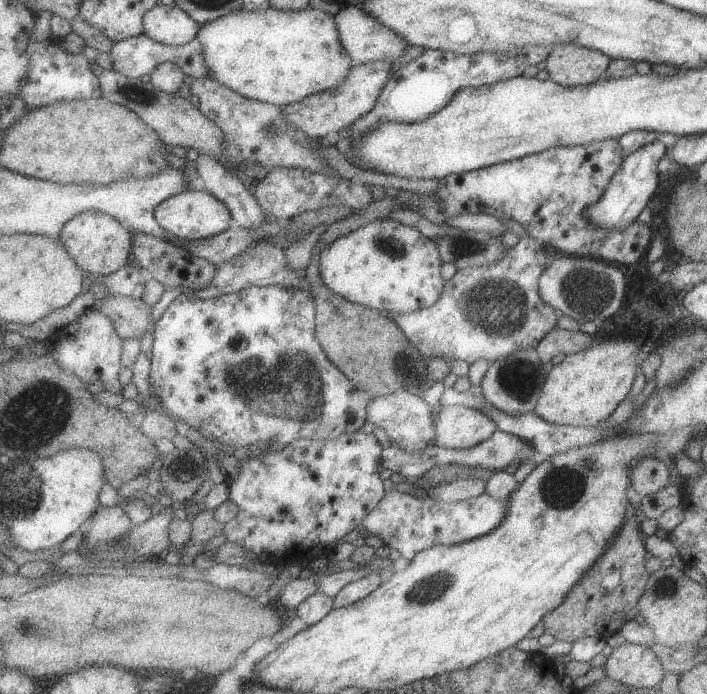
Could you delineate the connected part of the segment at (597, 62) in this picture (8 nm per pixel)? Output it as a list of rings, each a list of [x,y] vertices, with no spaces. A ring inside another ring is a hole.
[[[557,43],[551,46],[550,54],[545,60],[549,80],[556,84],[573,87],[584,86],[606,78],[610,59],[601,52],[575,43]]]

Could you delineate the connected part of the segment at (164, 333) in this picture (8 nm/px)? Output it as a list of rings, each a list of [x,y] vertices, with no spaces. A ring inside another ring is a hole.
[[[254,287],[242,292],[199,299],[198,297],[181,292],[169,304],[163,316],[158,320],[154,333],[151,351],[152,370],[149,374],[153,392],[158,397],[166,413],[170,413],[175,420],[183,420],[191,428],[205,436],[212,437],[224,445],[235,446],[256,444],[260,442],[282,443],[287,446],[297,441],[297,438],[307,439],[337,439],[346,433],[357,433],[367,421],[368,405],[373,396],[370,392],[357,389],[355,384],[340,368],[332,362],[326,354],[316,332],[317,317],[316,298],[311,290],[287,289],[284,287]]]

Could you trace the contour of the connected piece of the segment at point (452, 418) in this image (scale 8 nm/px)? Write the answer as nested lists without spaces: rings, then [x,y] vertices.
[[[444,406],[437,412],[434,444],[445,449],[469,449],[492,438],[497,430],[497,422],[477,410]]]

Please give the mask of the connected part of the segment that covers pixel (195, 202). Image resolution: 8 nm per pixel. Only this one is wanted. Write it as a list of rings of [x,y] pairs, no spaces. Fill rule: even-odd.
[[[189,189],[164,201],[157,208],[154,221],[161,224],[162,229],[167,230],[169,235],[187,241],[218,236],[230,230],[234,225],[229,208],[221,200],[207,191],[195,192],[195,190]]]

